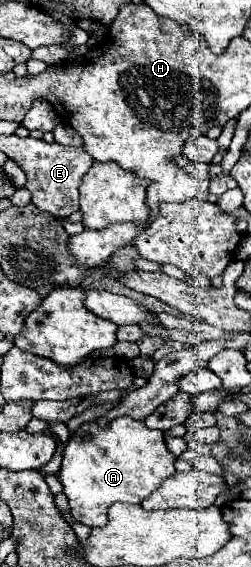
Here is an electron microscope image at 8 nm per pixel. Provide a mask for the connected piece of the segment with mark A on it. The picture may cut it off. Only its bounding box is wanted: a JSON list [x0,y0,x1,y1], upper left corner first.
[57,416,177,528]

